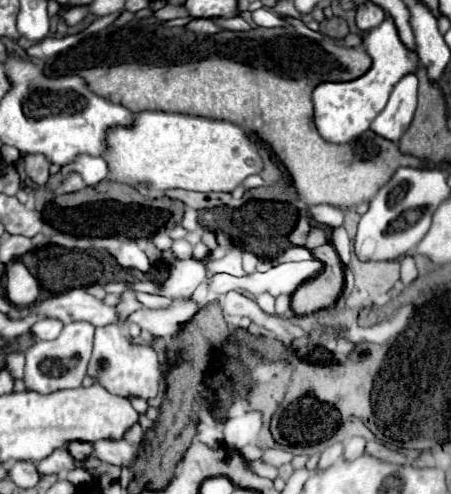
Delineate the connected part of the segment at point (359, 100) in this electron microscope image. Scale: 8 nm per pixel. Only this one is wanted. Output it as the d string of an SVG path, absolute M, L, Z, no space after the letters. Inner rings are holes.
M385 17L385 21L371 29L363 37L363 47L371 57L371 67L367 73L353 81L325 81L319 83L313 91L313 105L315 105L315 125L323 139L331 143L347 143L353 141L353 137L359 137L365 133L371 125L371 121L383 111L383 107L389 101L389 95L395 87L395 83L409 73L409 67L417 67L415 57L409 55L405 45L401 45L397 37L397 29L393 25L391 17Z

